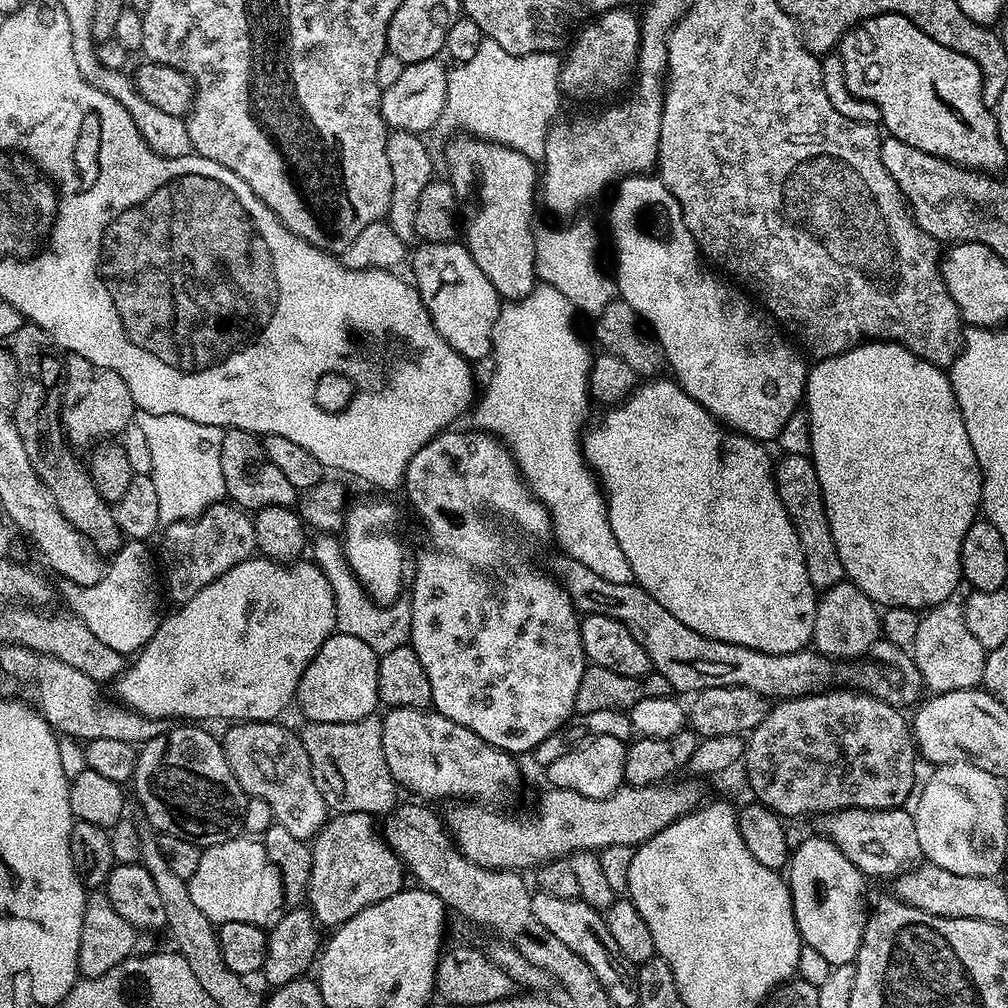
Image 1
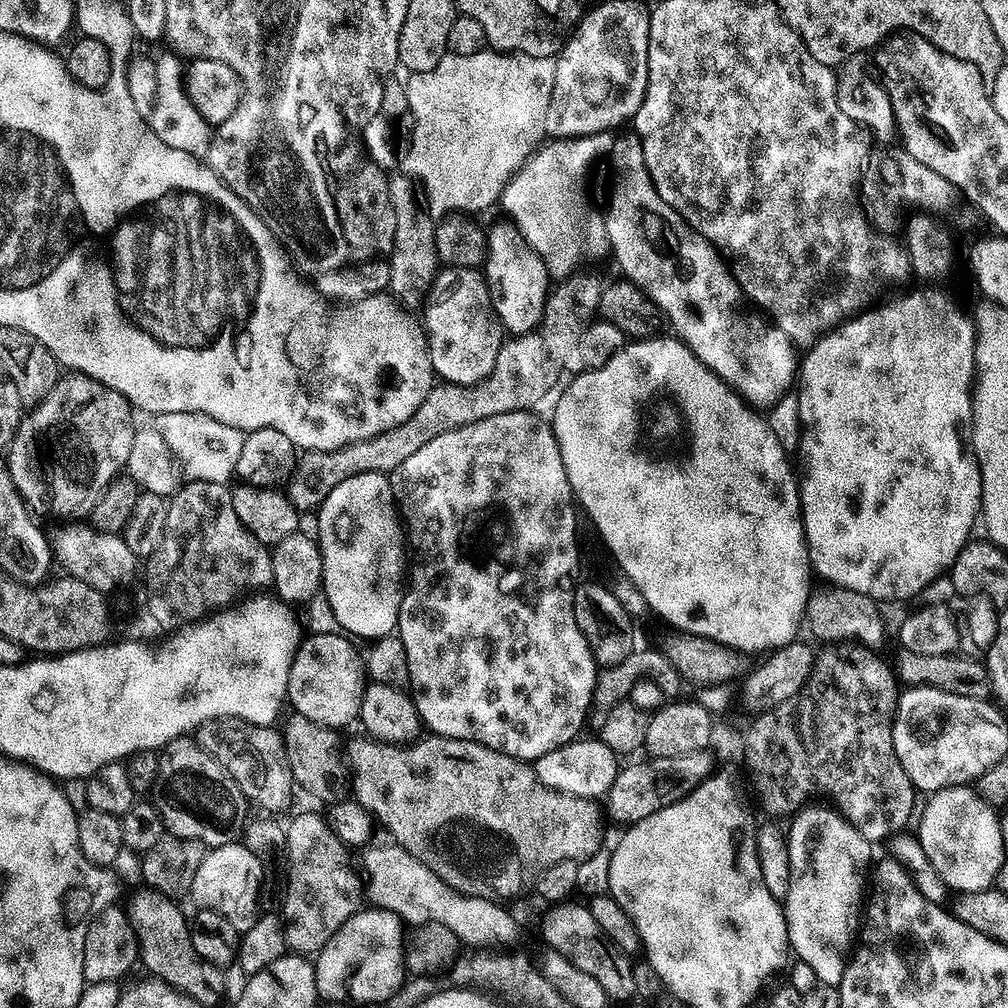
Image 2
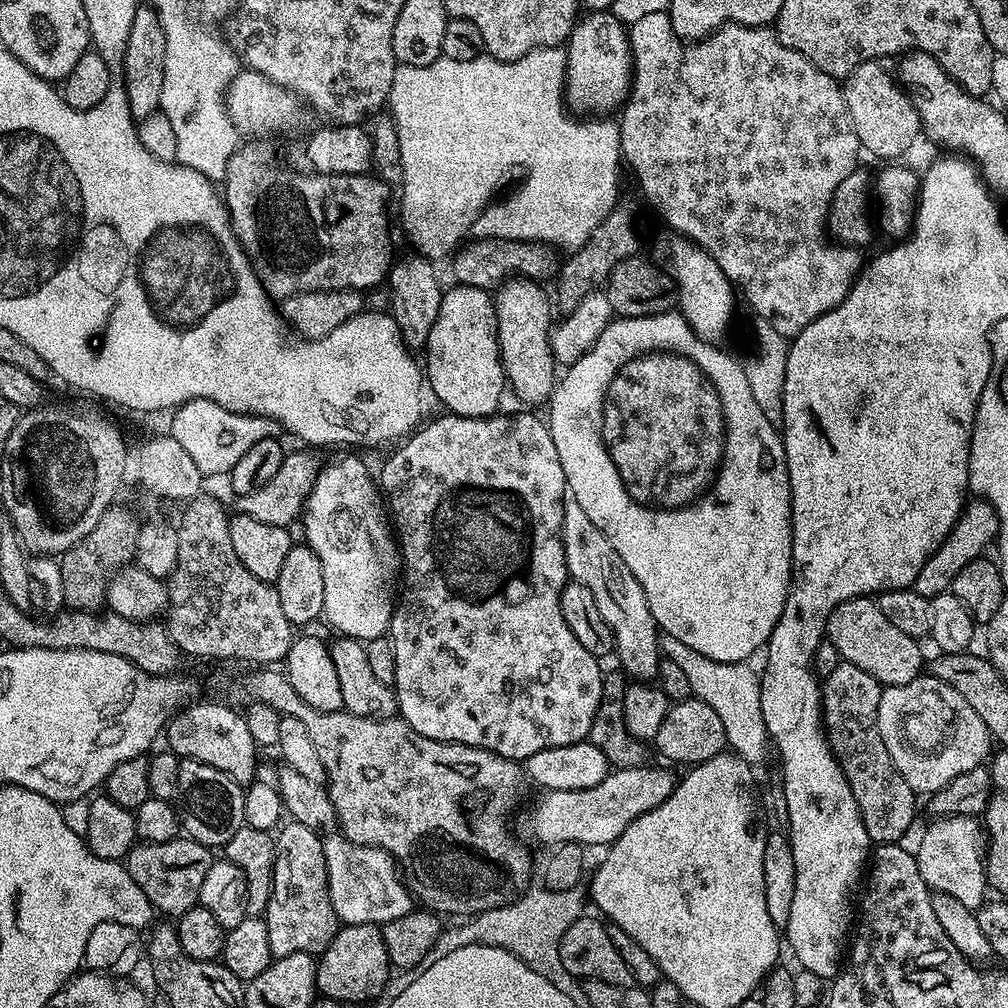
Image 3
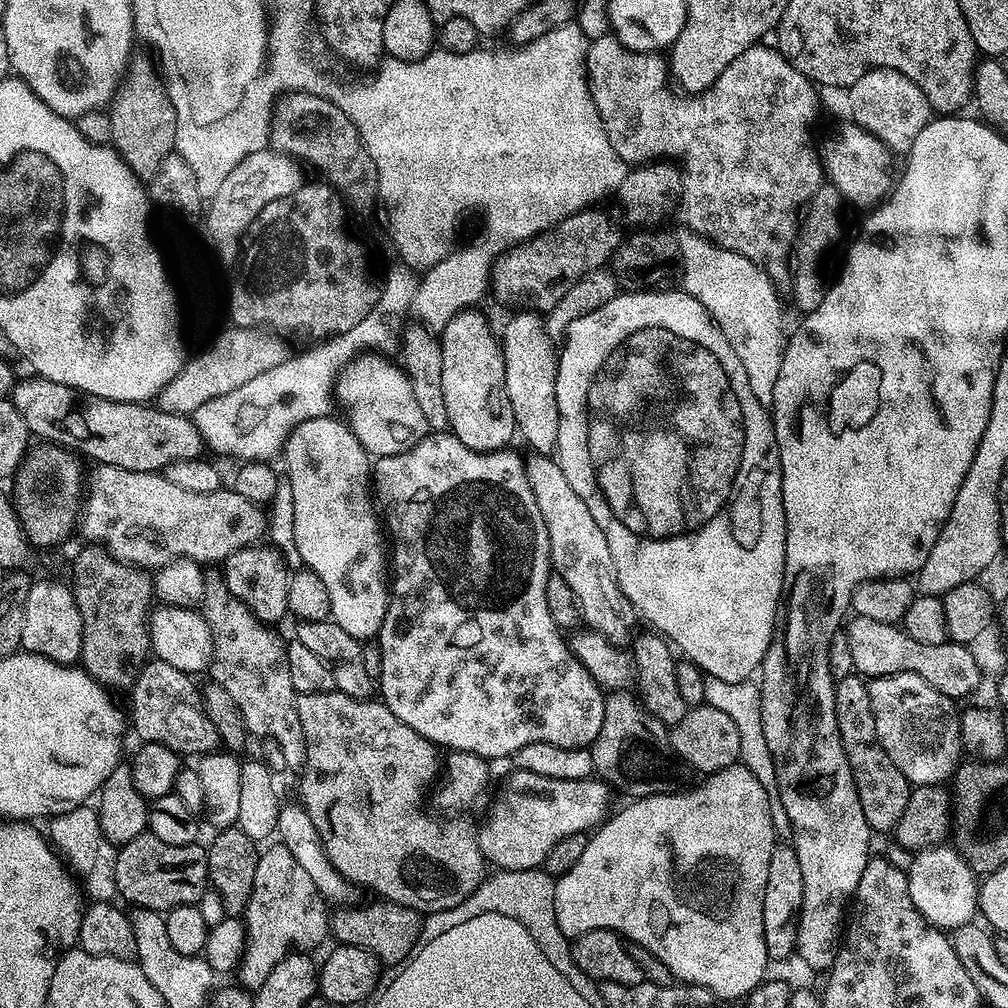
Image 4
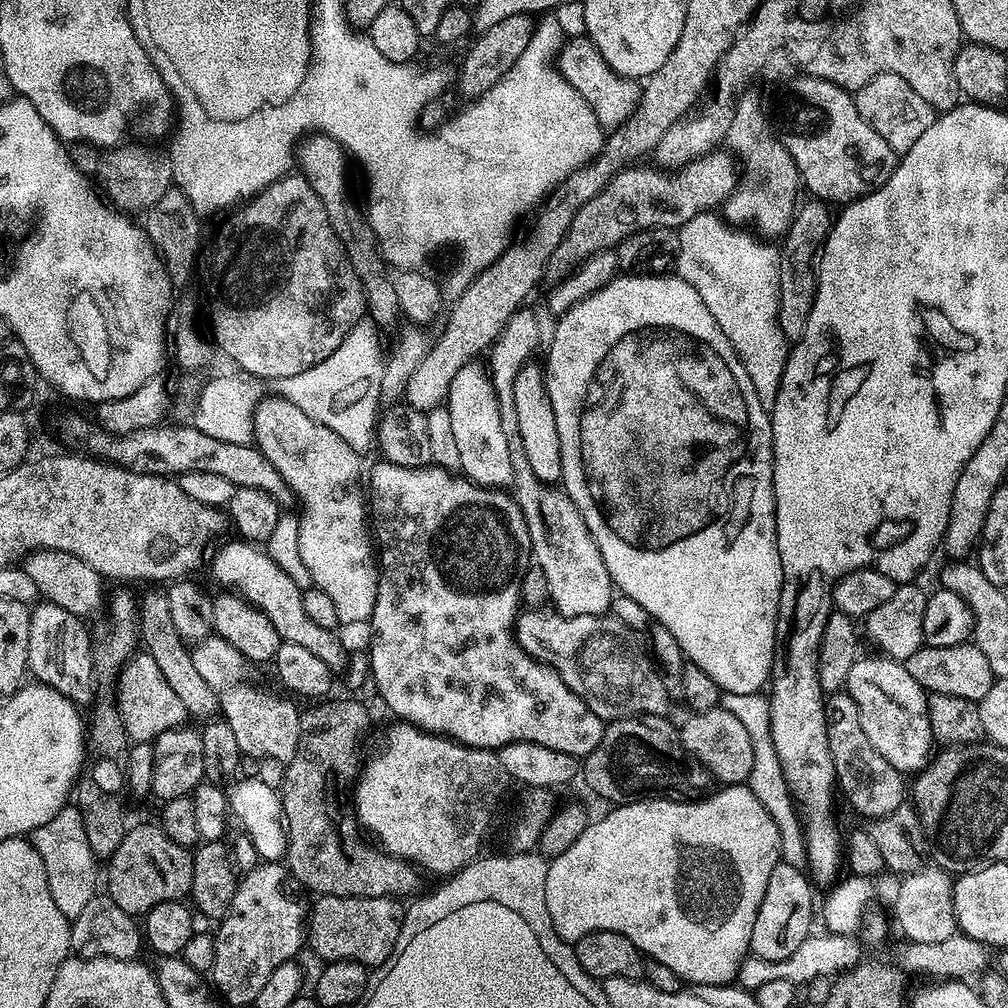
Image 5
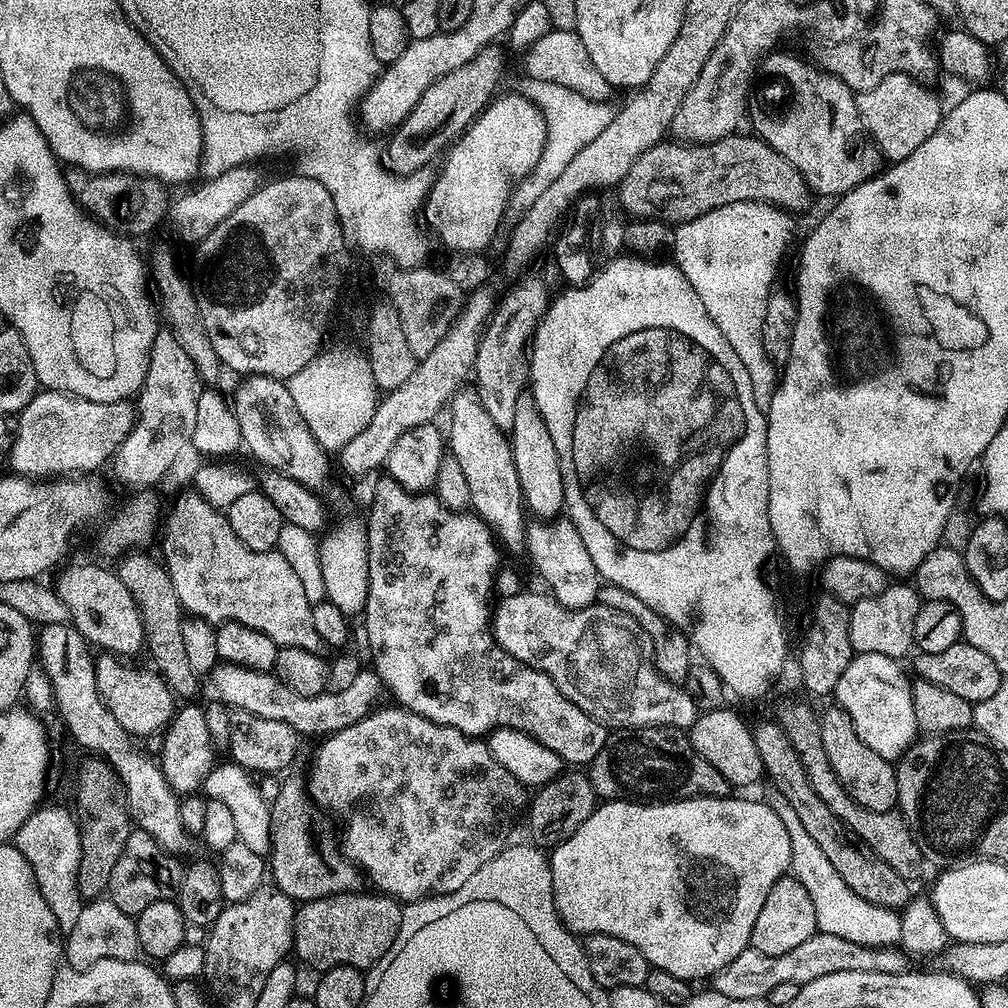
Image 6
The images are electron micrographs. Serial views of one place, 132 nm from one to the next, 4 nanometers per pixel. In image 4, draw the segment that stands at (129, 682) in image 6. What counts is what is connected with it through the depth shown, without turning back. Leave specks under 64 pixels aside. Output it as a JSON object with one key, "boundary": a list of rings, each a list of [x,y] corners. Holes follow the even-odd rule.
{"boundary":[[[155,658],[149,659],[144,667],[136,673],[136,680],[132,683],[132,716],[130,712],[130,728],[137,732],[141,741],[150,744],[161,744],[174,750],[181,757],[199,758],[207,756],[209,752],[217,751],[221,747],[218,730],[204,711],[204,701],[201,689],[192,685],[193,677],[189,673],[178,670],[166,662]]]}

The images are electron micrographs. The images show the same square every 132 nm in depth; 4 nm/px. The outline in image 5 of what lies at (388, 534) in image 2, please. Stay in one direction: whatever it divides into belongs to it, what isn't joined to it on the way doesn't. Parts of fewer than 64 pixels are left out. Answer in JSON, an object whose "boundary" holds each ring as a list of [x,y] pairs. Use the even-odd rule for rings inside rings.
{"boundary":[[[283,398],[261,400],[254,414],[255,447],[282,474],[292,487],[295,499],[304,509],[298,512],[300,529],[297,532],[297,554],[309,572],[311,583],[330,597],[334,610],[338,610],[340,624],[360,624],[371,621],[374,602],[378,594],[378,556],[374,551],[374,540],[370,535],[370,520],[366,515],[366,496],[362,491],[361,453],[356,452],[330,426],[316,424],[298,406]]]}

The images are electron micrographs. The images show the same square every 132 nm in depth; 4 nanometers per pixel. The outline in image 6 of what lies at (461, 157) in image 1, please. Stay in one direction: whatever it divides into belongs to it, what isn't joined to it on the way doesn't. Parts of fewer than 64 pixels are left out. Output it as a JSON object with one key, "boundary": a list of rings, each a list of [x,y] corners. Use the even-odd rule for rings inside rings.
{"boundary":[[[531,394],[518,398],[514,426],[510,430],[510,443],[514,470],[518,470],[518,486],[527,511],[531,515],[533,512],[536,515],[533,517],[540,522],[556,520],[565,511],[562,466],[558,458],[558,449],[554,446],[554,438],[550,438],[550,430],[546,427],[546,418],[542,418]]]}

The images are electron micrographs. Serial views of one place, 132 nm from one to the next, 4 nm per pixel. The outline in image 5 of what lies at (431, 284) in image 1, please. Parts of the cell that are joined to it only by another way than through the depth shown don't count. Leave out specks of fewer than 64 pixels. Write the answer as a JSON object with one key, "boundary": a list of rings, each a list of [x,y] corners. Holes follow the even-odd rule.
{"boundary":[[[468,363],[458,370],[458,374],[454,374],[446,406],[450,410],[450,423],[458,446],[459,471],[476,484],[498,489],[511,485],[509,451],[506,447],[506,434],[502,434],[498,398],[492,377],[483,363]]]}

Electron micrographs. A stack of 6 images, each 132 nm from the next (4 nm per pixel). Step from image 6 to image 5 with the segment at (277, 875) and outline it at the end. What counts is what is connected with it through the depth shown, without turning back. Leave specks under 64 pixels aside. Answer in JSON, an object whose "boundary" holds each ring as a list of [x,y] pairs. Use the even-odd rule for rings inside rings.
{"boundary":[[[348,698],[352,700],[332,700],[320,702],[317,708],[312,708],[309,712],[305,711],[300,718],[300,737],[298,738],[298,750],[294,754],[291,764],[284,769],[284,787],[282,789],[282,799],[284,801],[284,822],[288,830],[288,854],[286,857],[286,867],[291,872],[294,879],[300,883],[301,888],[309,893],[316,892],[320,896],[391,896],[393,898],[412,898],[417,895],[416,892],[420,888],[420,876],[415,864],[401,860],[399,856],[391,856],[385,852],[383,848],[375,843],[367,844],[360,837],[362,833],[362,825],[356,818],[356,810],[353,801],[350,799],[350,793],[353,791],[354,785],[362,771],[362,759],[360,760],[360,743],[364,740],[364,735],[368,732],[368,712],[362,705],[356,701],[356,698]]]}

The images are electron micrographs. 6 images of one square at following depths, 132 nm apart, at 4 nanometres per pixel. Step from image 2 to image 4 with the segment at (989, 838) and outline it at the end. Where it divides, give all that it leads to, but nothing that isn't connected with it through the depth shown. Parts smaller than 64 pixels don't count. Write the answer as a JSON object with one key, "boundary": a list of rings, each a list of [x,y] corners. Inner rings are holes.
{"boundary":[[[937,846],[925,848],[923,852],[917,852],[911,857],[912,865],[907,865],[908,885],[910,896],[914,898],[914,906],[928,919],[929,924],[941,930],[951,930],[971,924],[978,916],[978,876],[972,871],[972,867],[964,861],[963,856],[952,846]]]}

